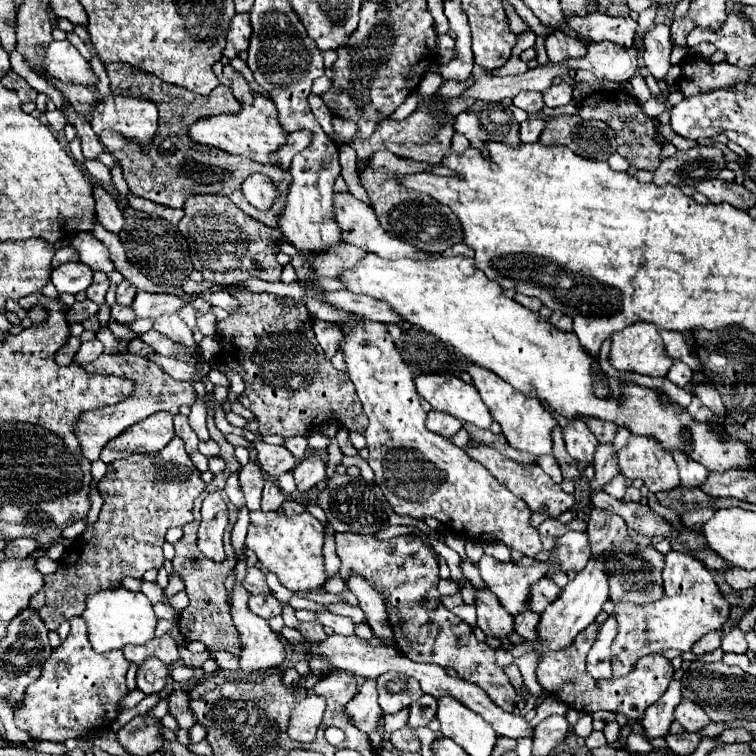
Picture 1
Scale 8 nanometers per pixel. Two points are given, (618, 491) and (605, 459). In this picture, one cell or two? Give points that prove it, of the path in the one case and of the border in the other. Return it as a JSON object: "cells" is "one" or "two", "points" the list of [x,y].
{"cells":"two","points":[[603,491],[603,487],[607,483],[610,483],[613,479],[616,479],[616,476],[619,476],[621,473]]}

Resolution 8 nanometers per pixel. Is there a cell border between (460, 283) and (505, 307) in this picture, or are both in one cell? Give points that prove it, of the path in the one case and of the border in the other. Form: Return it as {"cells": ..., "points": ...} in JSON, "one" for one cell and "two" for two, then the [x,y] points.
{"cells":"one","points":[[499,314]]}

